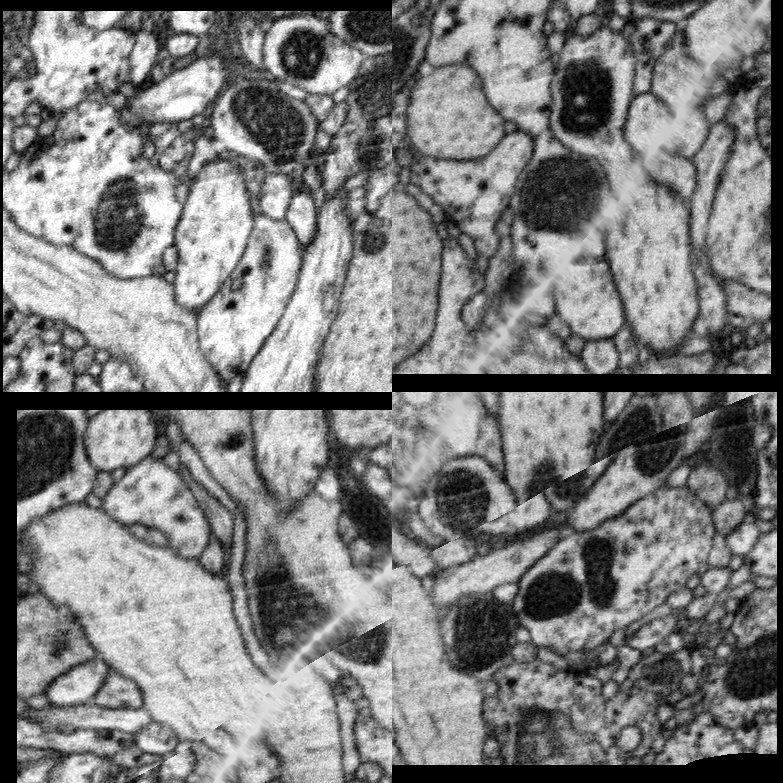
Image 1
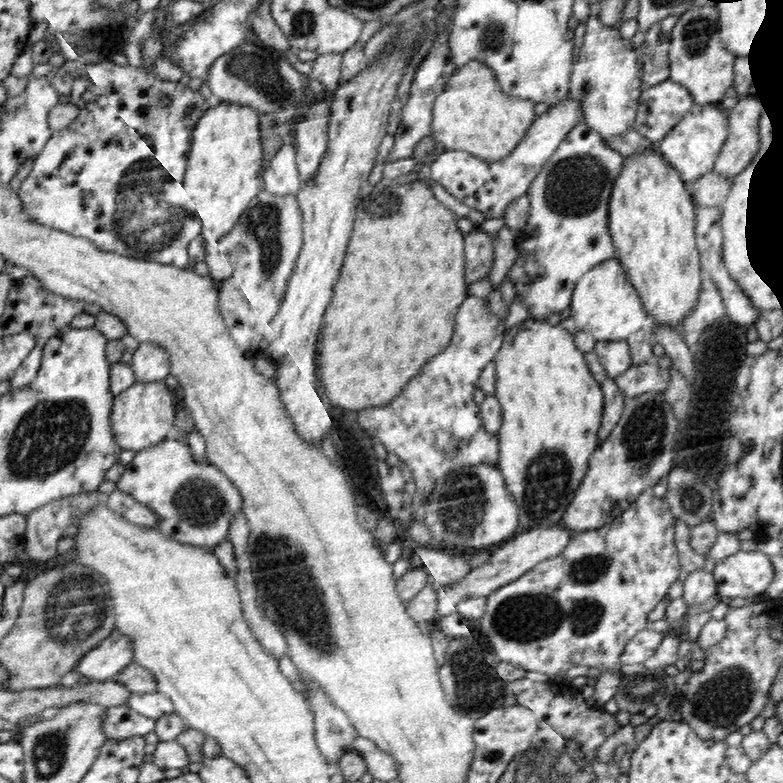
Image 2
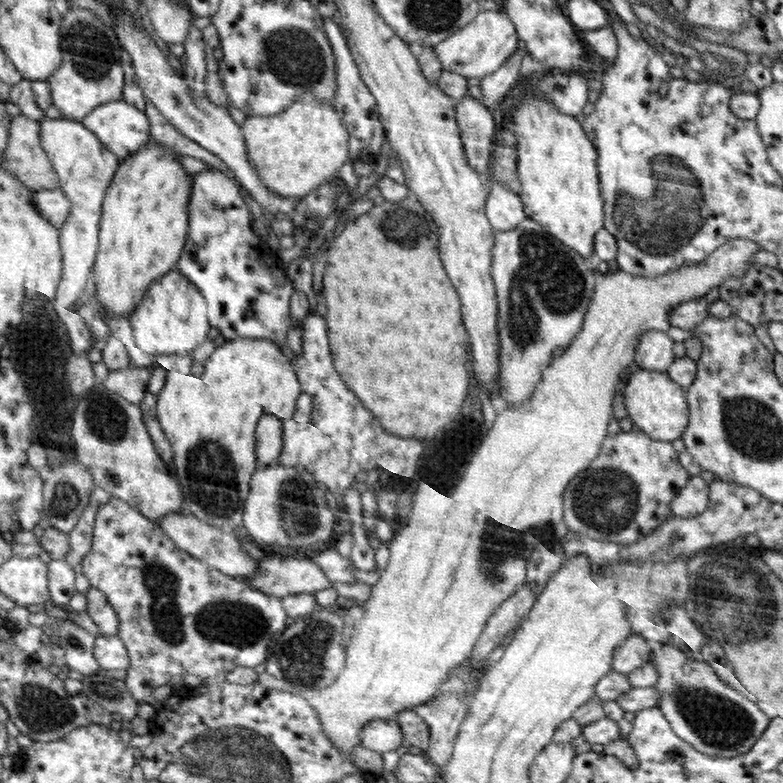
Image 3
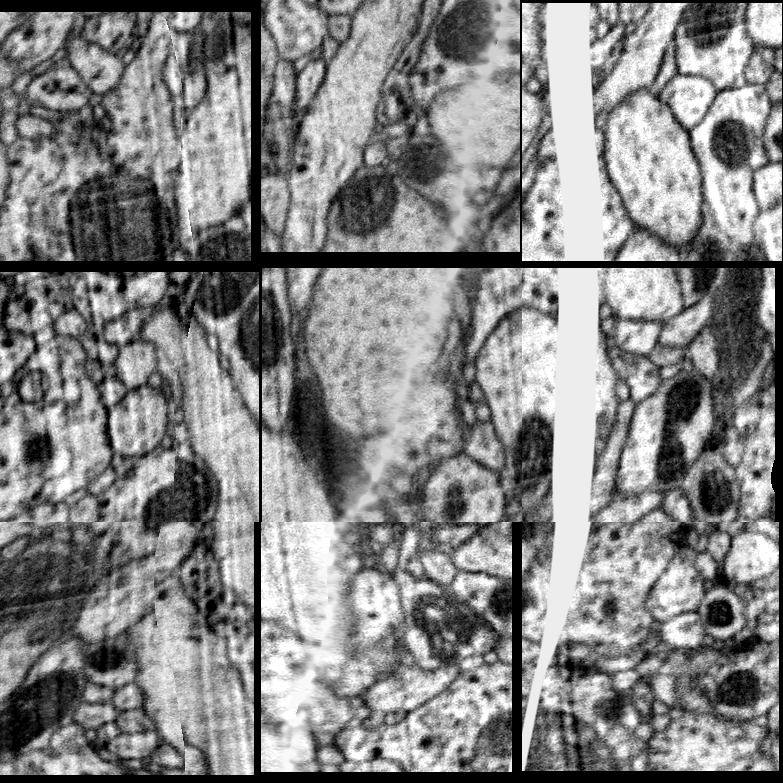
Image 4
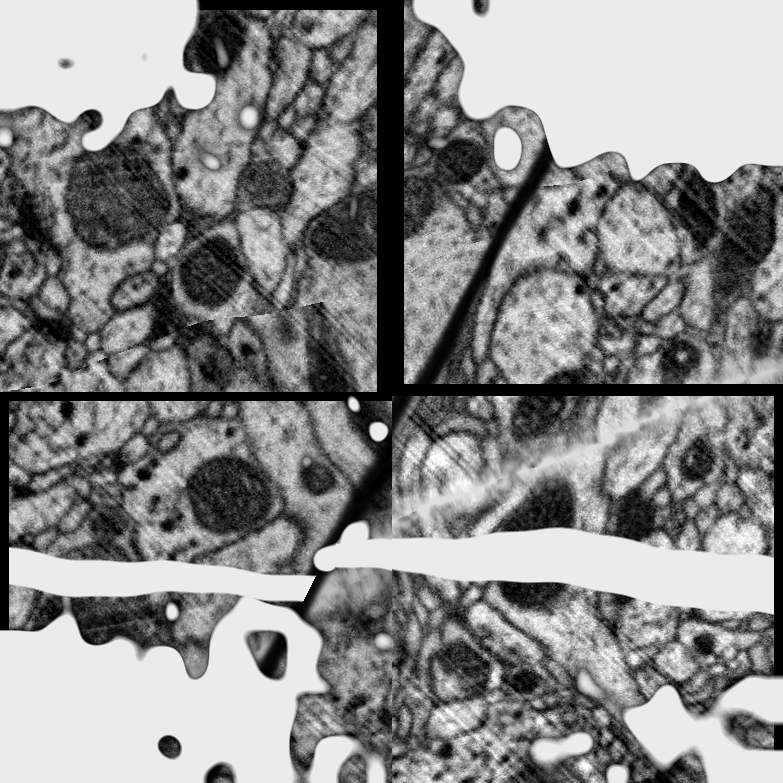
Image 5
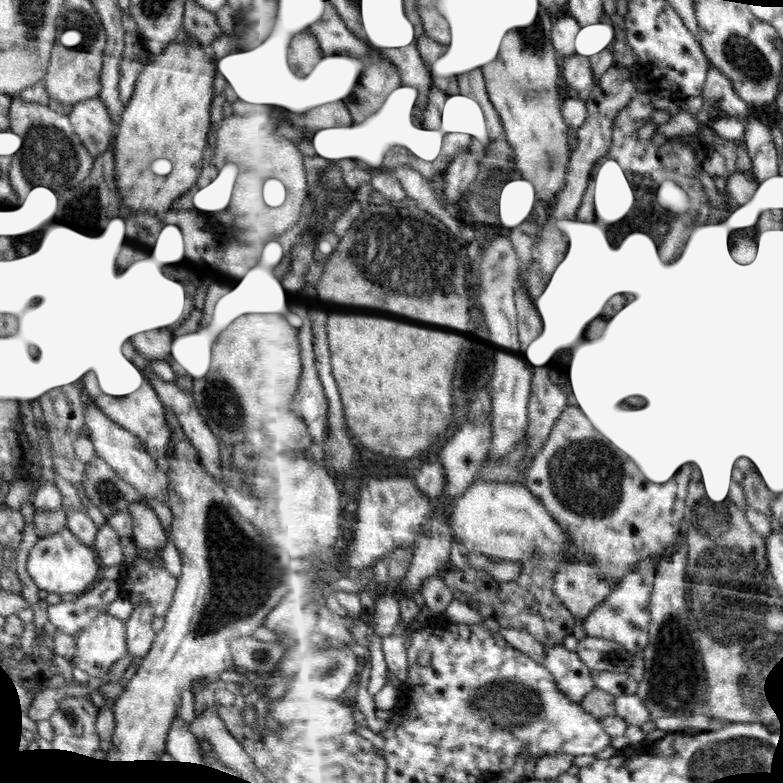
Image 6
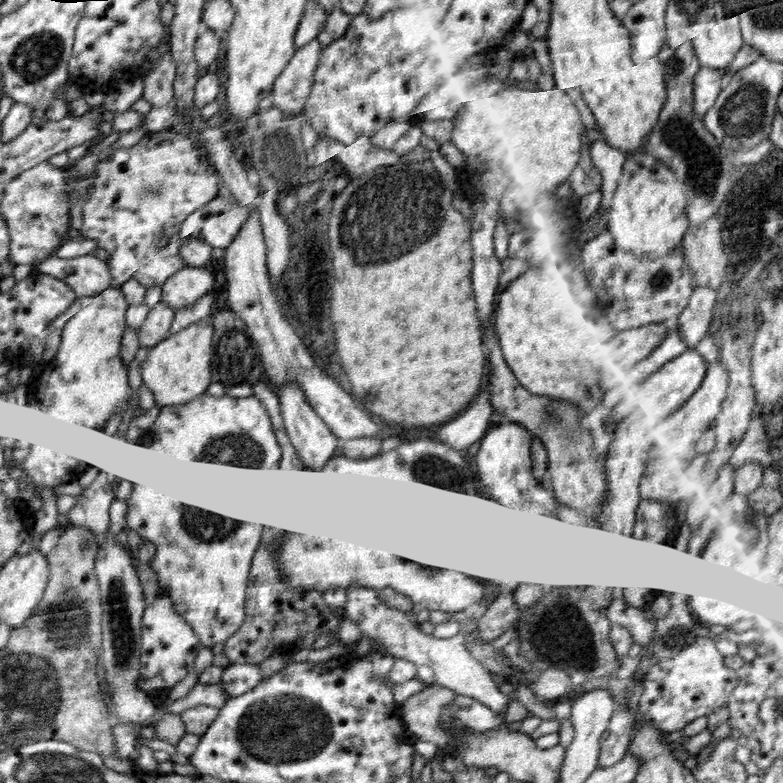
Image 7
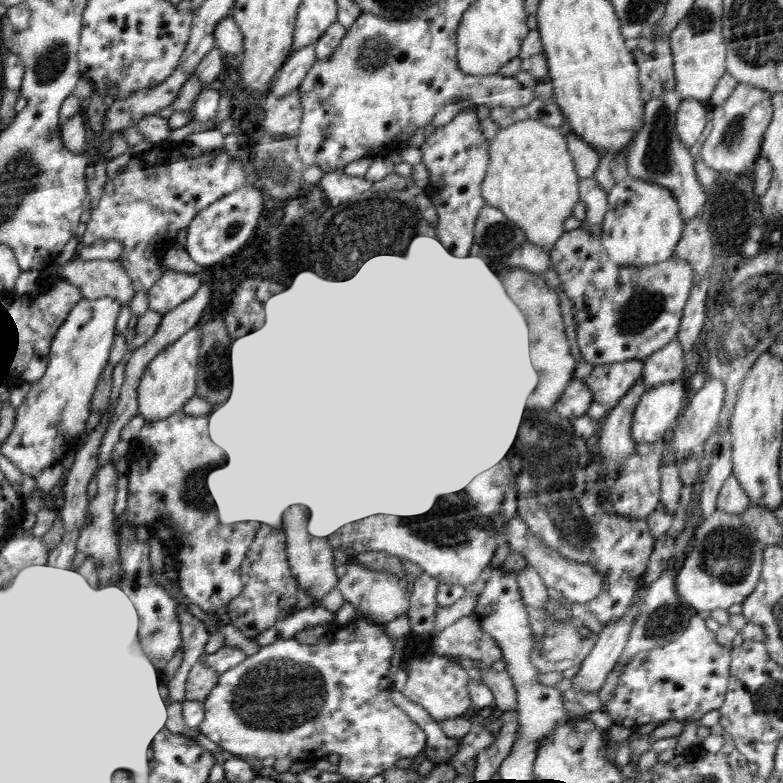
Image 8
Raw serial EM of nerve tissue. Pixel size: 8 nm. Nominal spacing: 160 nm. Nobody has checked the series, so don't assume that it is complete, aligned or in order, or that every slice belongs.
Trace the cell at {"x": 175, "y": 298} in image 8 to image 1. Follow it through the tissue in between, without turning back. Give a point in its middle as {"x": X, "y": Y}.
{"x": 116, "y": 381}

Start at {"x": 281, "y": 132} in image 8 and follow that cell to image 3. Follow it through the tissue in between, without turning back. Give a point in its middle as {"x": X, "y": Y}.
{"x": 479, "y": 48}

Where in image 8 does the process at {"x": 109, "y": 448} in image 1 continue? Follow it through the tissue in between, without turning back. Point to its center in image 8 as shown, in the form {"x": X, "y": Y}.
{"x": 168, "y": 384}

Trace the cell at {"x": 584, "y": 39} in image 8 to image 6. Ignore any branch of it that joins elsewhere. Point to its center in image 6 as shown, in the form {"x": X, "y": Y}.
{"x": 158, "y": 144}

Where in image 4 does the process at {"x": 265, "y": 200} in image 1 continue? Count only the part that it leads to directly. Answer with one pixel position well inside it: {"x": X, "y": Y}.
{"x": 271, "y": 196}

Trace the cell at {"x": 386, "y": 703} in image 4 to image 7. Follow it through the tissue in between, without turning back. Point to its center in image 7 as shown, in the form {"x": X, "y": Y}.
{"x": 514, "y": 752}

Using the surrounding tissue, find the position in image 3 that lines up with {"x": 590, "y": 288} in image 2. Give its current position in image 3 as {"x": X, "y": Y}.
{"x": 195, "y": 311}

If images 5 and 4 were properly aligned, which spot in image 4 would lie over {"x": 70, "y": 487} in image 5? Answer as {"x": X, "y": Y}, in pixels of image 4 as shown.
{"x": 37, "y": 520}

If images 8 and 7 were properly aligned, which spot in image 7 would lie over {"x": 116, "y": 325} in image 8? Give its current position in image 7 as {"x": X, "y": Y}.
{"x": 135, "y": 308}

